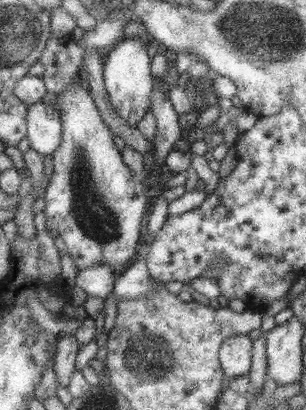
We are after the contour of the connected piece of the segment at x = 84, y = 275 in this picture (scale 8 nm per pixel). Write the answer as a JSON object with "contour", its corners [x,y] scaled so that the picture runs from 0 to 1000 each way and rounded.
{"contour":[[[310,641],[297,651],[255,659],[245,695],[284,722],[343,732],[366,715],[382,668],[343,641]]]}

